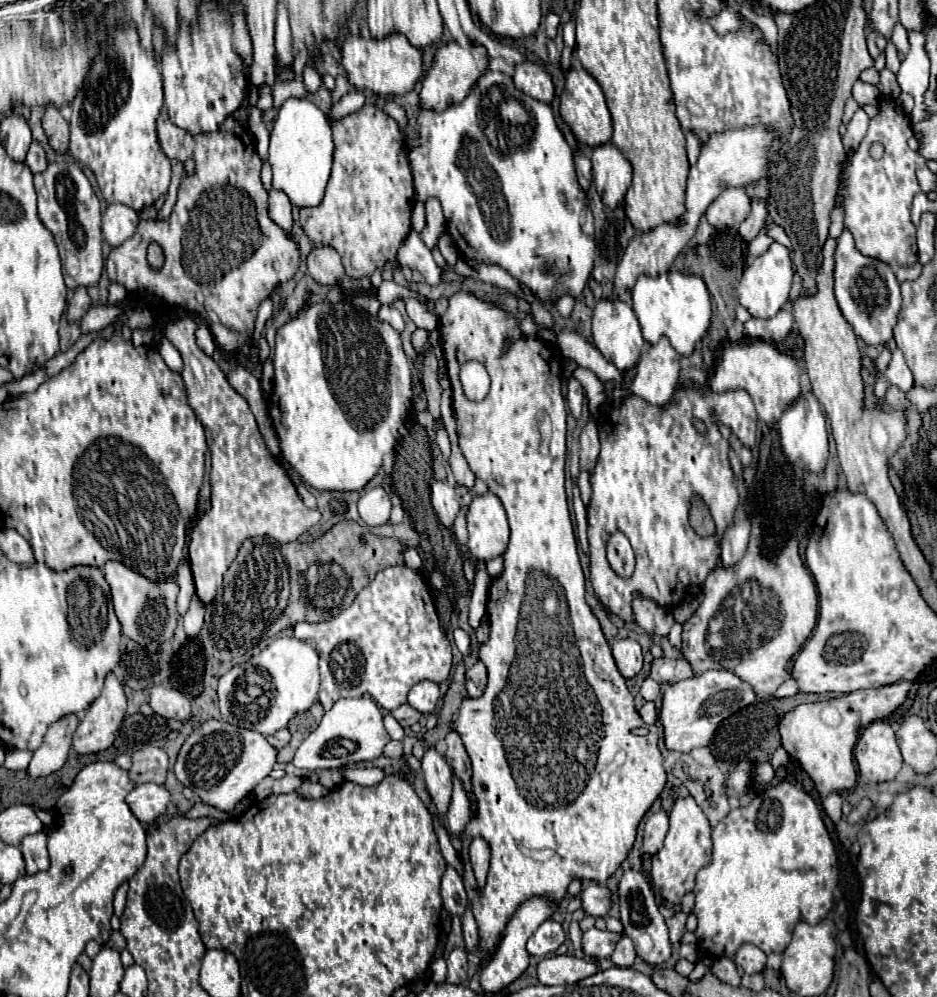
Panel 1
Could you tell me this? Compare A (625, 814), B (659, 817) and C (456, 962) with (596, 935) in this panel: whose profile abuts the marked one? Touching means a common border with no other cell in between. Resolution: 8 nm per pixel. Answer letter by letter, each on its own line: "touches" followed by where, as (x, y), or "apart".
A: apart
B: apart
C: apart

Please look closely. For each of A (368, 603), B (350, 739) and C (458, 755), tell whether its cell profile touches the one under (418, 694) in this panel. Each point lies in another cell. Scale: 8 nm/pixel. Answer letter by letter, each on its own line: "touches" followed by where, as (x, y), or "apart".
A: touches (417, 682)
B: apart
C: apart

